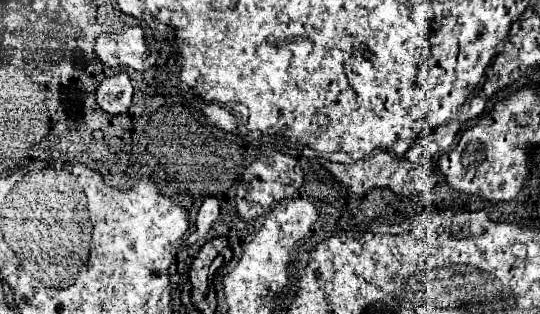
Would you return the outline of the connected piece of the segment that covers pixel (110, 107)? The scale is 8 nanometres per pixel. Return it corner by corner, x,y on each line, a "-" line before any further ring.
126,72
108,76
96,90
98,106
108,114
122,114
130,108
134,96
132,80

